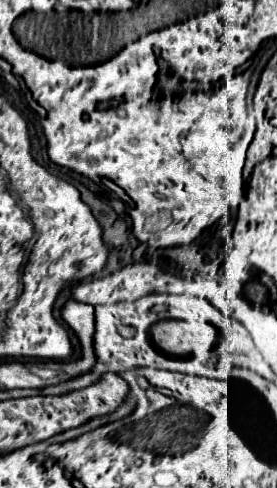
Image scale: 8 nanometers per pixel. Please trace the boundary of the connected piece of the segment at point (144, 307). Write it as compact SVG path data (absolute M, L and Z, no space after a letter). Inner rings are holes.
M147 294L135 302L115 302L115 304L105 304L105 306L95 306L95 356L97 362L95 366L77 378L71 378L67 382L47 386L35 394L65 394L71 390L79 390L85 386L91 386L101 378L105 372L123 372L129 368L139 368L139 366L151 366L151 368L161 368L161 370L171 370L171 372L181 372L181 356L169 354L161 350L151 336L151 328L161 322L161 320L181 320L181 314L189 314L189 298L191 296L173 296L173 294ZM117 324L127 324L127 328L119 328Z

